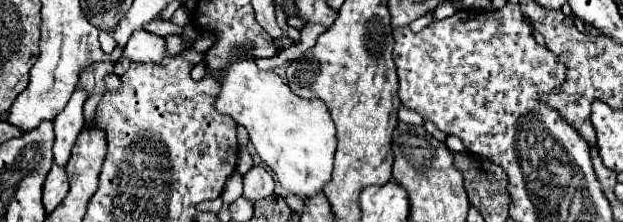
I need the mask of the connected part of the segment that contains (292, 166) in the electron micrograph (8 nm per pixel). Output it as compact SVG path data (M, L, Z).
M240 58L218 74L220 92L214 108L244 126L258 156L276 174L278 182L296 196L314 196L330 180L336 152L336 126L320 100L296 96L276 72L258 70L254 58Z

